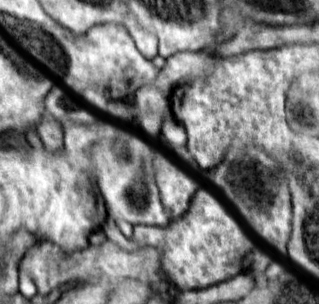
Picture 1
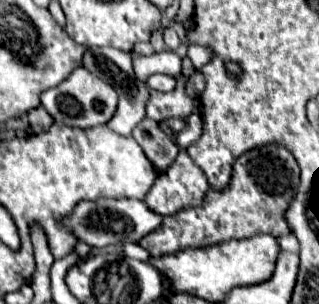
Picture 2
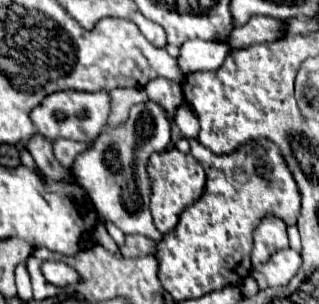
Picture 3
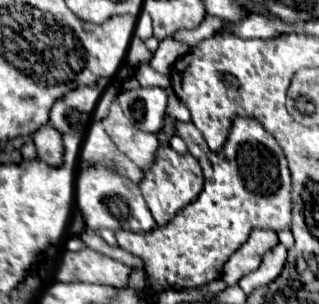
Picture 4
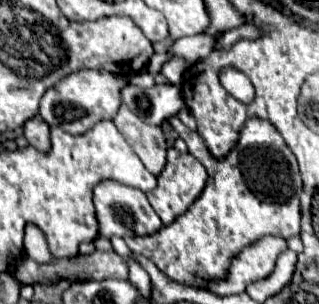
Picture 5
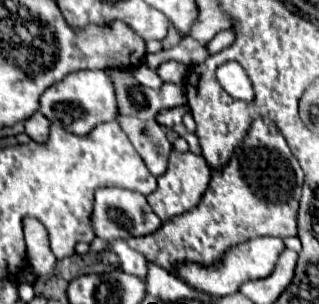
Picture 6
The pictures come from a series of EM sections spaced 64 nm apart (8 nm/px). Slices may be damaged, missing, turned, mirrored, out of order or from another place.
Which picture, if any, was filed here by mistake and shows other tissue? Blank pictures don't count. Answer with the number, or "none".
none

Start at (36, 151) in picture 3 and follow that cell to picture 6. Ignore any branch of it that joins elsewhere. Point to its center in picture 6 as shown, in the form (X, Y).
(38, 128)

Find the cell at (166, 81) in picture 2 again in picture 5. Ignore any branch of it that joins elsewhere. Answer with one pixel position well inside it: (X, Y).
(144, 80)

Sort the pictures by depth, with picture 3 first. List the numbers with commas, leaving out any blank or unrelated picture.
3, 1, 4, 5, 6, 2

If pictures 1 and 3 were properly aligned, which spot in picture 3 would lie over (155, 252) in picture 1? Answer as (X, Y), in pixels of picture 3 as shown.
(147, 262)

